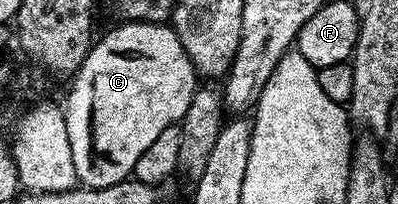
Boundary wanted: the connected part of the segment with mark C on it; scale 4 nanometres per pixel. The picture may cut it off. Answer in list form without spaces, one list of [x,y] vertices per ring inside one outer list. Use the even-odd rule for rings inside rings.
[[[122,21],[117,25],[119,27],[112,28],[99,43],[97,40],[91,46],[86,59],[82,63],[82,67],[79,71],[75,71],[72,76],[74,84],[71,85],[70,92],[66,95],[66,105],[64,104],[69,144],[72,147],[73,164],[76,167],[78,183],[82,187],[111,187],[117,183],[123,183],[125,179],[131,178],[134,174],[136,161],[140,161],[144,149],[148,149],[148,145],[152,145],[152,141],[156,141],[156,137],[160,137],[160,133],[164,133],[164,129],[182,122],[182,118],[187,112],[188,105],[191,104],[196,90],[196,83],[194,83],[196,72],[194,66],[184,49],[184,45],[180,45],[180,37],[174,32],[173,26],[166,23],[140,23],[137,21]]]

